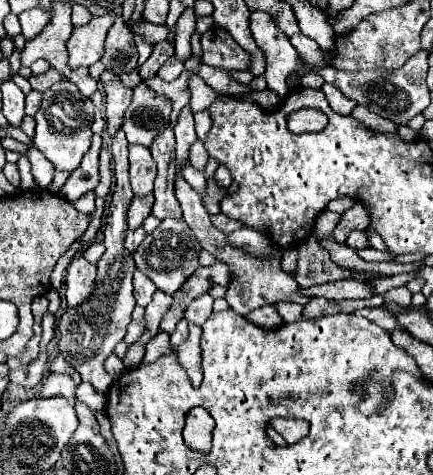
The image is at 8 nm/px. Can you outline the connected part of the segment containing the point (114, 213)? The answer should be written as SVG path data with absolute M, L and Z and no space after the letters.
M120 130L112 138L112 156L114 156L114 176L116 190L112 194L112 204L108 208L106 226L104 226L104 246L106 252L100 258L96 288L92 290L92 298L88 304L78 308L68 308L58 322L58 348L60 354L66 356L66 362L82 376L84 382L90 382L98 392L108 392L108 374L104 370L104 360L114 352L116 344L126 336L126 326L132 318L132 310L136 306L132 296L132 274L136 270L132 254L124 248L124 234L128 230L126 212L134 198L130 176L128 176L128 142L124 132Z

